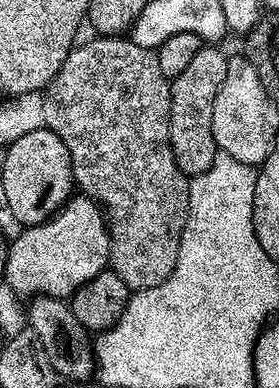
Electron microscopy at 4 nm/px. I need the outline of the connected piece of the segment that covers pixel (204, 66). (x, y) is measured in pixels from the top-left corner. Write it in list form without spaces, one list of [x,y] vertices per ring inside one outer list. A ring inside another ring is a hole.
[[[203,47],[192,58],[187,69],[170,81],[170,146],[178,170],[190,179],[208,171],[208,167],[212,167],[214,157],[220,152],[212,135],[212,107],[216,107],[216,91],[220,91],[224,84],[224,75],[228,75],[228,57],[216,48],[218,47]]]

